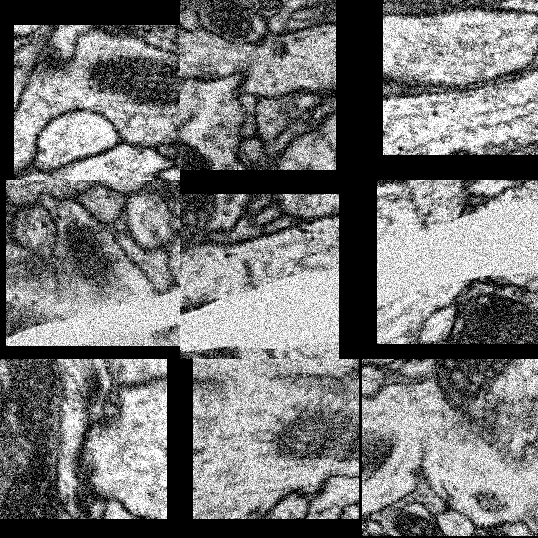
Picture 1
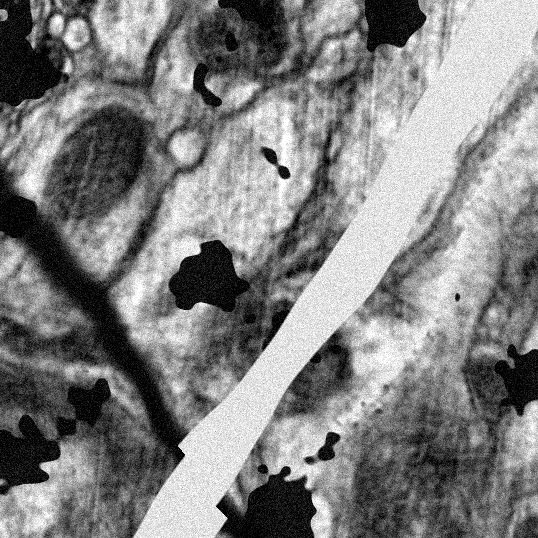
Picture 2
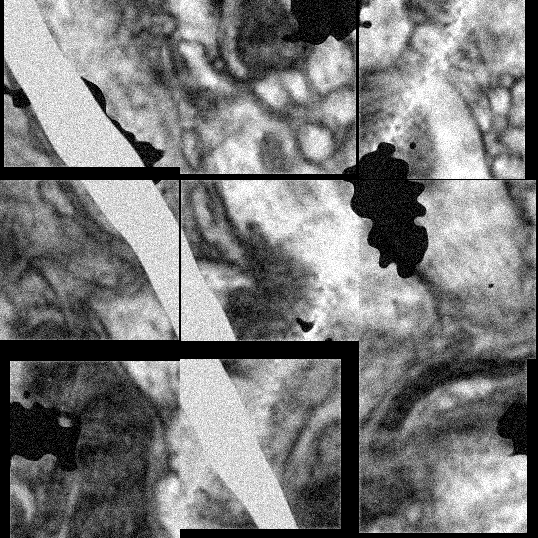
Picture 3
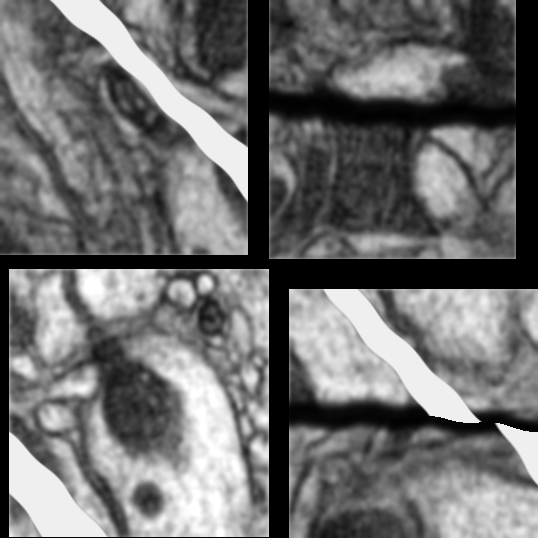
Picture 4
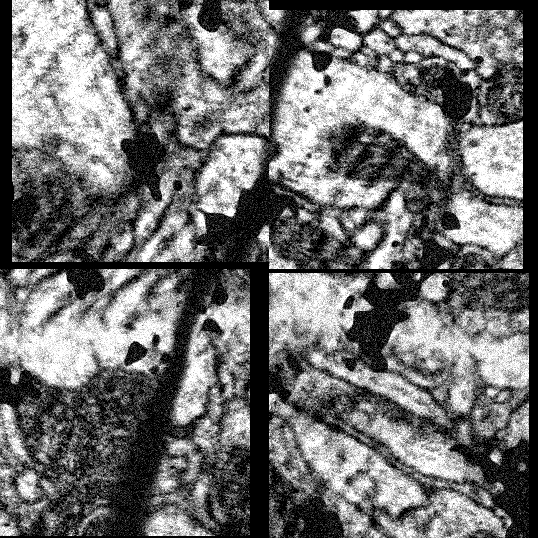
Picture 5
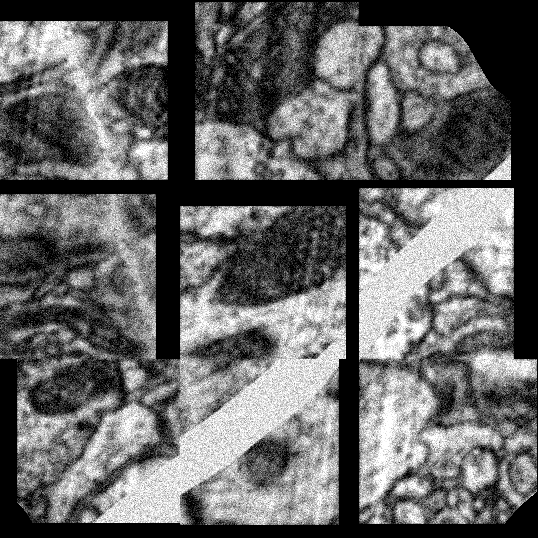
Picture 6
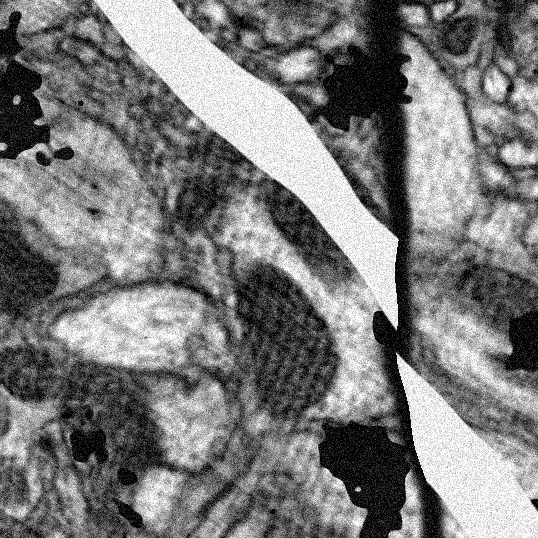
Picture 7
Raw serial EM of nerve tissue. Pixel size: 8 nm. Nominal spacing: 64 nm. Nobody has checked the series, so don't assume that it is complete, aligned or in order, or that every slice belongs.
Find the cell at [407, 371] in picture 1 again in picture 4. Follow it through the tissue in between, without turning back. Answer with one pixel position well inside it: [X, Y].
[23, 366]

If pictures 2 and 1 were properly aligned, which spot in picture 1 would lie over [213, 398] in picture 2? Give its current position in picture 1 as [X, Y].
[128, 203]

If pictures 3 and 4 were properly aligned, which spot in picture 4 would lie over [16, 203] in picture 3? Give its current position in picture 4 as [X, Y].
[12, 209]

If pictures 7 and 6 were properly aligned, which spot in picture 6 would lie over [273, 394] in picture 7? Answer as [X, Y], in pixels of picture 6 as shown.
[322, 215]

